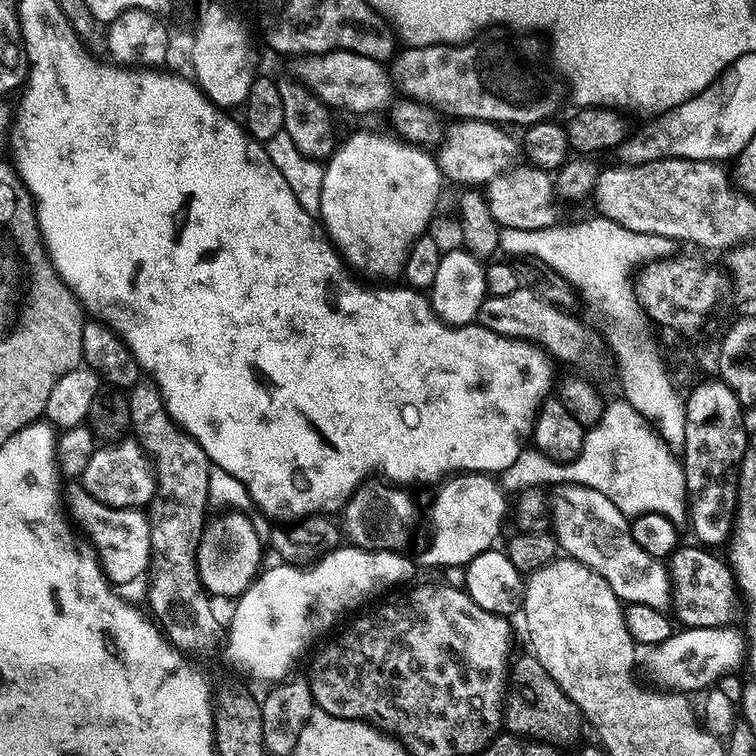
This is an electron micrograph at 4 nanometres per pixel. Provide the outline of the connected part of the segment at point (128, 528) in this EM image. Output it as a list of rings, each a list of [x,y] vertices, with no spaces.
[[[83,483],[73,484],[76,485],[66,494],[67,511],[77,525],[84,524],[83,531],[88,542],[96,549],[105,576],[116,586],[134,583],[143,572],[145,575],[149,571],[152,563],[152,521],[149,513],[138,508],[106,506],[90,495]]]

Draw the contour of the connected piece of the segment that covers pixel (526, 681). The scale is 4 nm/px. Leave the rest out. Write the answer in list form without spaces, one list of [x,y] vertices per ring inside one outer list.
[[[525,654],[525,656],[518,657],[517,660],[515,657],[510,664],[510,675],[506,681],[502,724],[509,733],[564,746],[567,745],[567,740],[572,740],[579,734],[582,717],[578,706],[574,702],[570,702],[570,698],[566,698],[566,694],[553,682],[550,674],[546,674],[546,670],[536,661],[536,657]]]

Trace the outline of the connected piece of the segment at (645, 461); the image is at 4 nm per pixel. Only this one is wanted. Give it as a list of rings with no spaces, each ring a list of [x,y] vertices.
[[[617,398],[613,404],[611,401],[605,407],[600,421],[585,431],[584,445],[574,459],[567,462],[554,460],[539,448],[529,446],[525,452],[524,449],[517,451],[514,462],[510,462],[510,466],[502,474],[502,484],[509,493],[513,492],[512,494],[519,494],[525,488],[544,488],[549,486],[548,484],[556,484],[555,486],[581,484],[598,490],[598,494],[606,494],[606,498],[610,498],[610,502],[614,502],[614,506],[618,506],[618,510],[629,518],[647,512],[657,512],[680,522],[685,519],[688,511],[688,490],[683,463],[678,459],[677,453],[660,437],[660,433],[648,423],[647,418],[638,414],[638,410],[634,410],[634,406],[630,406],[623,398]]]

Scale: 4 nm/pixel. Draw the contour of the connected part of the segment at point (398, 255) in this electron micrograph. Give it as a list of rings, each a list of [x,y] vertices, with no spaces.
[[[356,132],[345,140],[343,137],[324,164],[319,219],[341,256],[357,273],[365,272],[360,273],[365,277],[399,277],[403,273],[410,246],[429,231],[428,223],[440,200],[442,173],[437,157],[419,144],[413,144],[396,134],[391,135],[387,136],[384,132]]]

